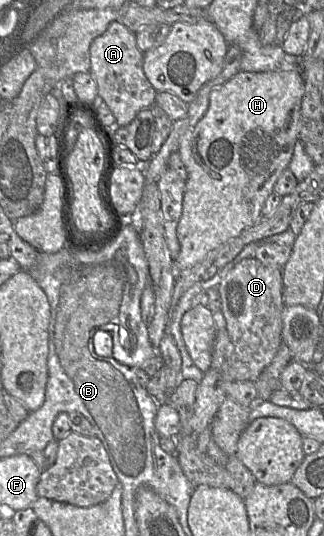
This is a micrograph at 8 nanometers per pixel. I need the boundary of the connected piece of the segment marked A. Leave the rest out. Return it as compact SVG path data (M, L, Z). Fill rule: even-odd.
M113 21L90 45L90 72L98 90L98 100L104 101L116 119L116 126L128 125L145 108L155 104L157 91L143 70L144 53L136 44L135 33L121 21Z

